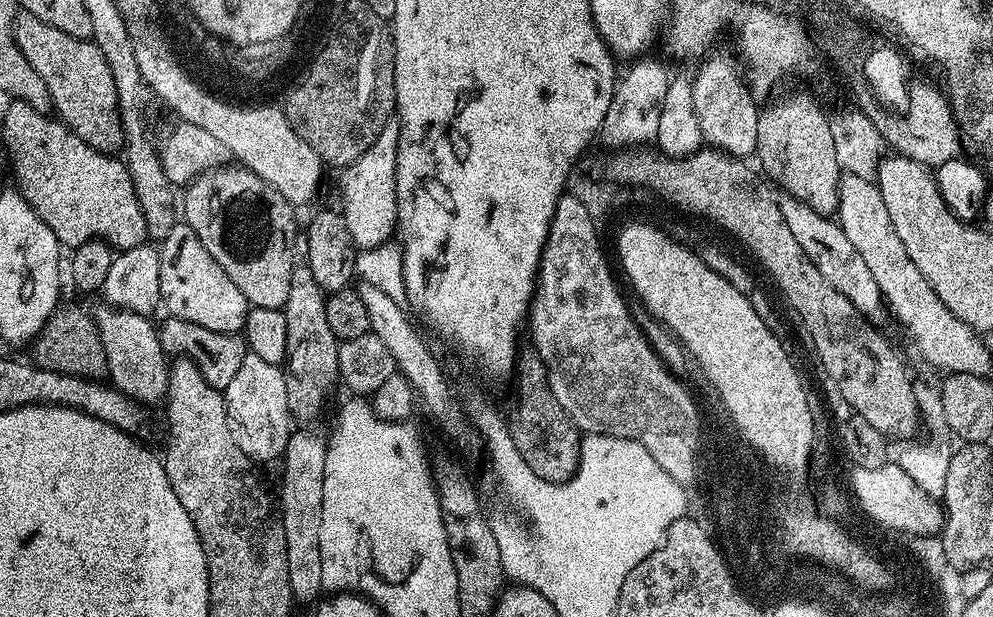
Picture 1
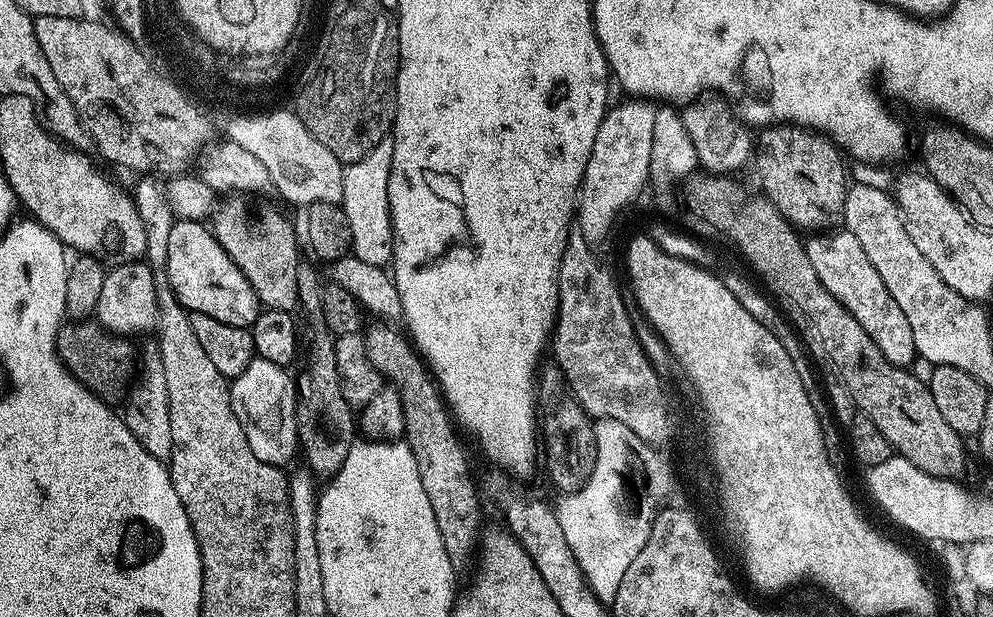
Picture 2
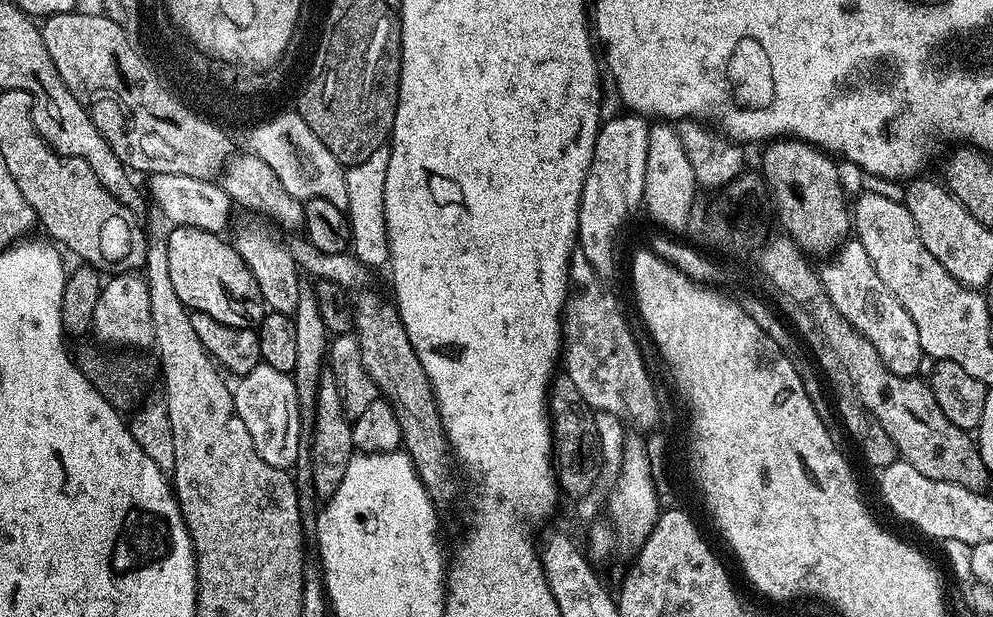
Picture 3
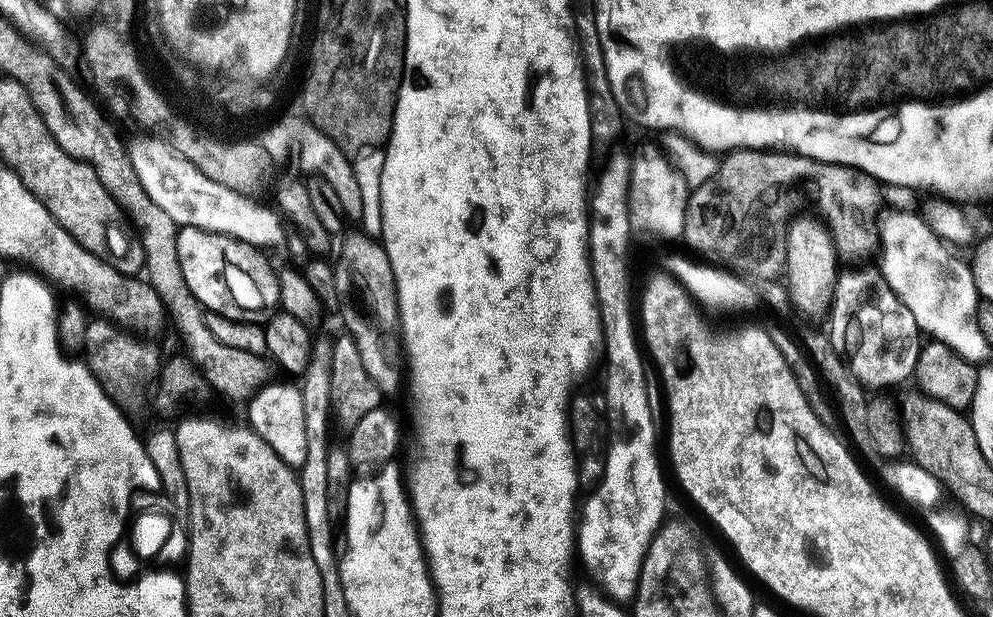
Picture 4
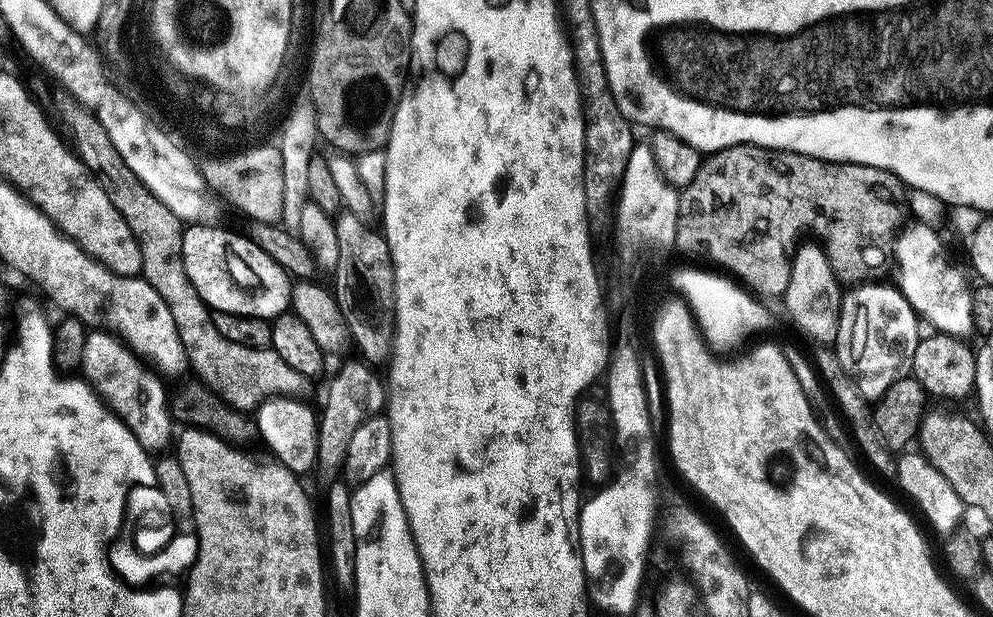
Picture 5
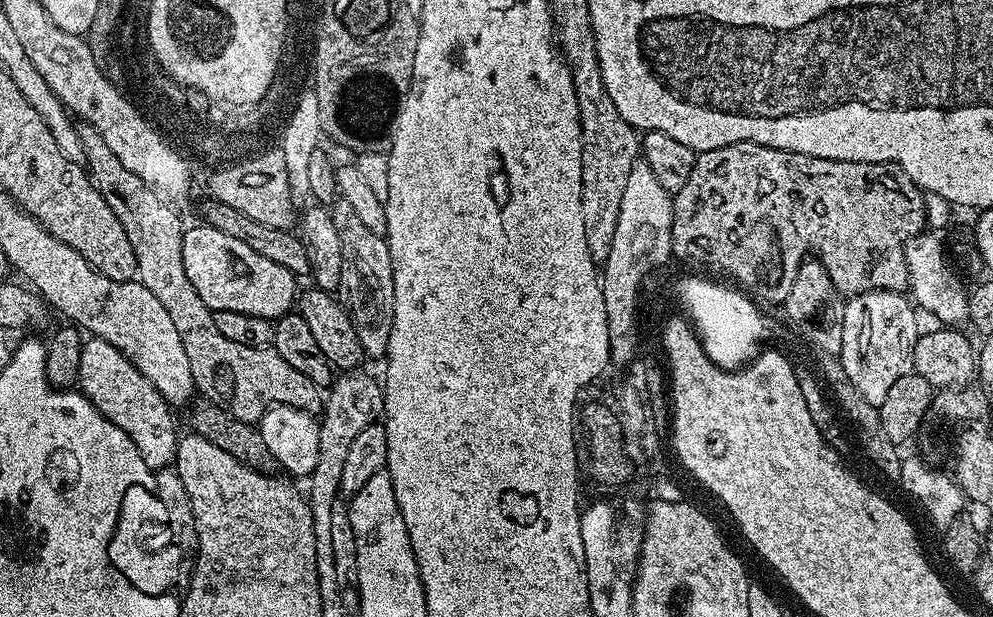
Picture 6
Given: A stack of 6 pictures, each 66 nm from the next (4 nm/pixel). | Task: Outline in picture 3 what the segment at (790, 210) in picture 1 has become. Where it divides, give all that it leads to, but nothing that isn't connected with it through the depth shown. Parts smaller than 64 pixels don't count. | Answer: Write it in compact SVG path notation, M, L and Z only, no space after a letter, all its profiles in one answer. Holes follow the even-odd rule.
M849 238L836 249L831 257L832 264L819 269L818 275L824 283L824 292L830 302L878 350L878 358L894 374L899 376L915 376L919 363L924 357L924 351L918 338L918 326L914 326L914 318L894 298L892 291L878 278L878 270L874 270L874 262L866 254L862 242Z

